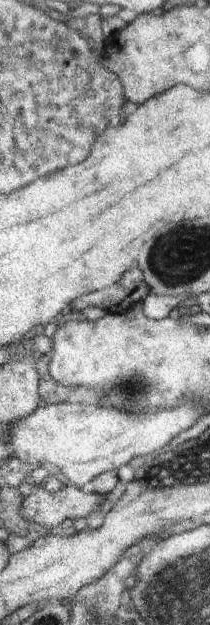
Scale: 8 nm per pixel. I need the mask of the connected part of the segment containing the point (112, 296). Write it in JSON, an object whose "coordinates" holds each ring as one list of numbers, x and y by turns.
{"coordinates":[[139,268,127,269,127,272,113,286,79,296,75,308,81,311,87,306,98,306,107,313,126,313,135,304,143,302,148,293,149,288,143,280,141,270]]}

